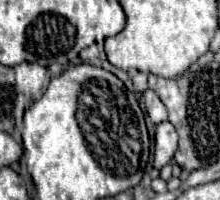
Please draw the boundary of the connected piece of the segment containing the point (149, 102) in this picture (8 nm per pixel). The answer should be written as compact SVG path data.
M146 90L144 92L144 104L146 104L146 112L150 116L150 120L154 124L160 124L164 120L168 120L168 114L166 114L166 108L162 104L162 100L156 96L154 90Z

